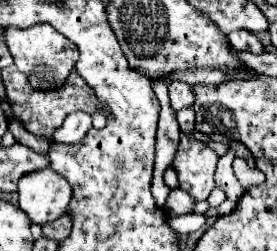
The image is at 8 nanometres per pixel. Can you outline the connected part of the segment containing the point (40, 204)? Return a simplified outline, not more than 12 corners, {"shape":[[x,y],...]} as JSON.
{"shape":[[52,168],[18,182],[20,208],[34,224],[66,214],[72,186]]}

